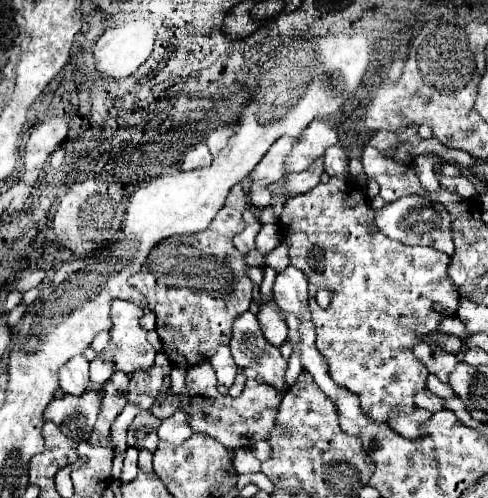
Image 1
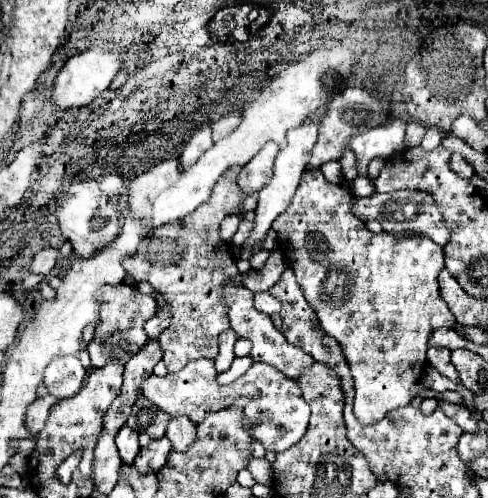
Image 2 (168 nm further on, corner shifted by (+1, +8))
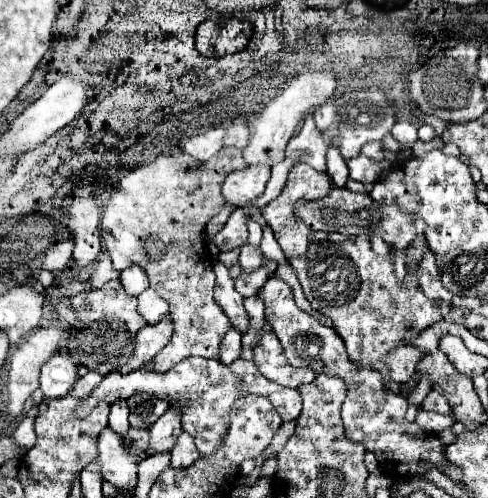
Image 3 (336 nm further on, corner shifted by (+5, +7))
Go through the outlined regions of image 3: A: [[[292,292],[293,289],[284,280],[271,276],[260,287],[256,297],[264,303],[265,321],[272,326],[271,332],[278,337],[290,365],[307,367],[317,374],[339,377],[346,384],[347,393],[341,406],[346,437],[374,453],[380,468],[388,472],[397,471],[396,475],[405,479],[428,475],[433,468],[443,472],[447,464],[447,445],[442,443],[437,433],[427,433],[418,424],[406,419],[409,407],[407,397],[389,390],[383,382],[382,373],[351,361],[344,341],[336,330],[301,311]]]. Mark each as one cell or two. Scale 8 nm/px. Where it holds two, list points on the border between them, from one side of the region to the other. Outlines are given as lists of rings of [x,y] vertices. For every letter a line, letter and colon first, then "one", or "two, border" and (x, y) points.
A: one

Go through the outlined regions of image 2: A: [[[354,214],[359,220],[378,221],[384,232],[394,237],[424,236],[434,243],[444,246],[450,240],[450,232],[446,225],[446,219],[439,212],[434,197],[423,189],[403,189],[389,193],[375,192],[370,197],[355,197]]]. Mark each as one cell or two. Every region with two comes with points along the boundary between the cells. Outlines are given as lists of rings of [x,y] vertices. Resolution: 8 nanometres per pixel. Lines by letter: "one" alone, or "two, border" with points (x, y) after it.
A: one

